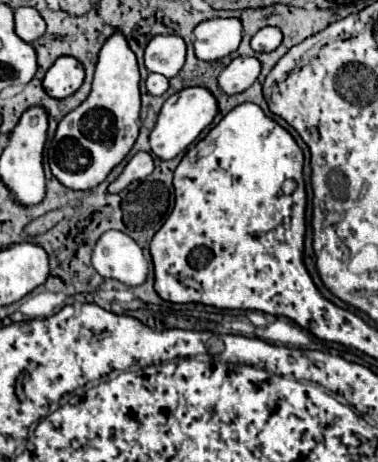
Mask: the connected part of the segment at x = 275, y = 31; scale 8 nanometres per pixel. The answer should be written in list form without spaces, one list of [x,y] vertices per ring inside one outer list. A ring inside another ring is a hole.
[[[264,27],[252,37],[252,49],[254,51],[264,51],[270,53],[282,43],[282,31],[278,27]]]

